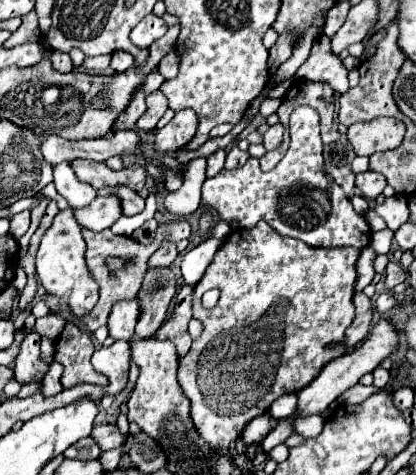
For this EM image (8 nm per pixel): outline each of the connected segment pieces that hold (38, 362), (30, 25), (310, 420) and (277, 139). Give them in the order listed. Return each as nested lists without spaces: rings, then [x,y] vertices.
[[[28,333],[24,337],[24,343],[22,343],[20,353],[16,357],[16,369],[14,369],[16,381],[20,385],[28,385],[32,381],[36,381],[40,385],[48,367],[50,365],[44,363],[40,357],[40,335]]]
[[[28,13],[22,17],[21,26],[10,35],[10,39],[4,43],[4,47],[18,47],[28,41],[40,41],[40,29],[38,29],[38,17],[36,13]]]
[[[308,415],[308,417],[298,417],[292,423],[294,433],[302,435],[302,437],[316,437],[318,433],[322,433],[324,427],[324,419],[320,415]]]
[[[282,123],[272,125],[272,127],[264,133],[264,147],[266,147],[266,151],[272,151],[272,149],[278,149],[278,147],[280,147],[280,143],[282,143],[282,133],[284,133]]]

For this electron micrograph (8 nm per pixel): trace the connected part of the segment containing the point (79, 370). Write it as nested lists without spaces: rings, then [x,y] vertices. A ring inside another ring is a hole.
[[[66,323],[64,331],[54,343],[56,343],[54,359],[64,365],[64,375],[62,375],[64,389],[70,389],[80,383],[92,383],[102,387],[108,385],[106,375],[94,371],[90,363],[94,345],[90,335],[86,335],[80,327],[76,327],[74,323]]]

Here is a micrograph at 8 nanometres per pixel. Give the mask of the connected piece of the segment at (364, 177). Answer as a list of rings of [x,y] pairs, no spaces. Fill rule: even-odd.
[[[364,171],[364,173],[356,175],[356,187],[362,191],[364,197],[376,199],[384,191],[386,179],[374,171]]]

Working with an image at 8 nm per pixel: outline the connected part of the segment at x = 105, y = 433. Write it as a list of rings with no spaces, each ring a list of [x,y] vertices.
[[[96,425],[90,435],[102,451],[122,447],[122,441],[124,441],[124,435],[118,431],[116,425]]]

